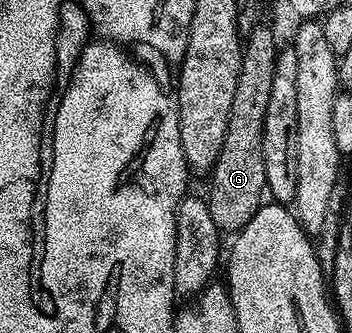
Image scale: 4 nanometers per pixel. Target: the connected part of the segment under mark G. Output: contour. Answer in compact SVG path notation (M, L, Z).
M260 22L244 39L241 69L237 87L233 94L229 125L221 156L211 173L211 188L207 192L207 207L213 224L220 233L235 234L256 215L263 205L261 196L266 193L264 162L264 124L266 109L269 108L270 89L276 71L276 56L279 44L274 32Z

